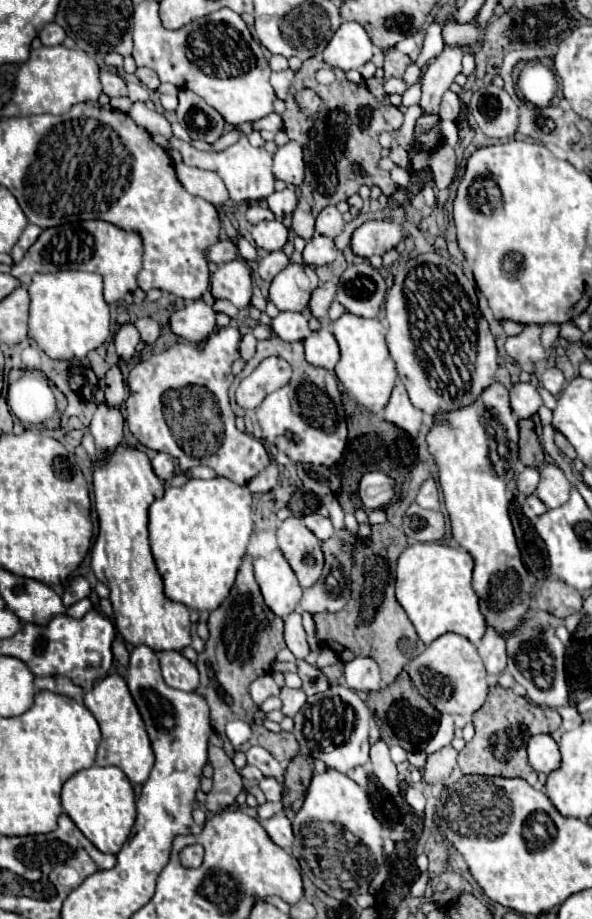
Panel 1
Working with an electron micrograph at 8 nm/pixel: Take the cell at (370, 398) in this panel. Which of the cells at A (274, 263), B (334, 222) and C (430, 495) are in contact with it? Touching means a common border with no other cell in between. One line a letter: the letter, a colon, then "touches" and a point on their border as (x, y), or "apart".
A: apart
B: apart
C: apart

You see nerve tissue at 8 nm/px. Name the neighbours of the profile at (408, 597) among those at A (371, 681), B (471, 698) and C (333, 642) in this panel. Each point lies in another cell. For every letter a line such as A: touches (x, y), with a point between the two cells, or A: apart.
A: apart
B: touches (447, 633)
C: touches (398, 601)

